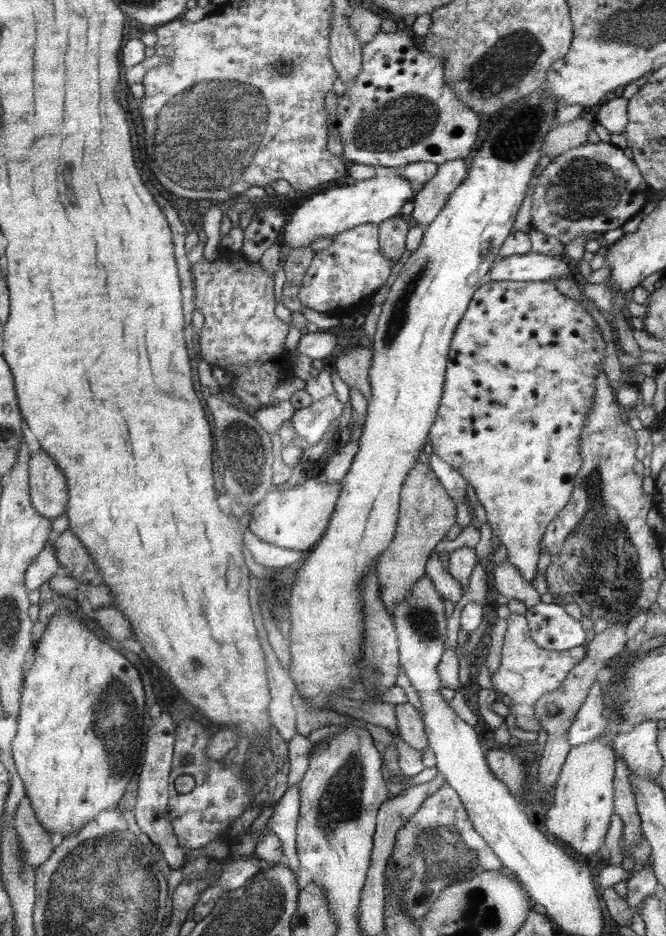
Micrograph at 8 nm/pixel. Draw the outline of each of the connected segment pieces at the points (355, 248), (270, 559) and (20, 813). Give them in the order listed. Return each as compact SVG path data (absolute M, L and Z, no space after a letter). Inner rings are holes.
M378 225L356 226L331 237L332 245L315 252L299 285L299 300L305 308L326 313L337 319L348 316L348 310L358 310L364 300L372 298L386 284L392 264L386 260L379 245Z
M249 527L246 528L246 547L250 550L254 560L268 568L281 568L290 564L304 562L308 551L286 550L274 544L268 544L252 534ZM304 556L304 558L302 558Z
M24 797L14 814L13 827L21 839L21 851L25 861L35 870L53 855L52 831L46 830L28 797Z

